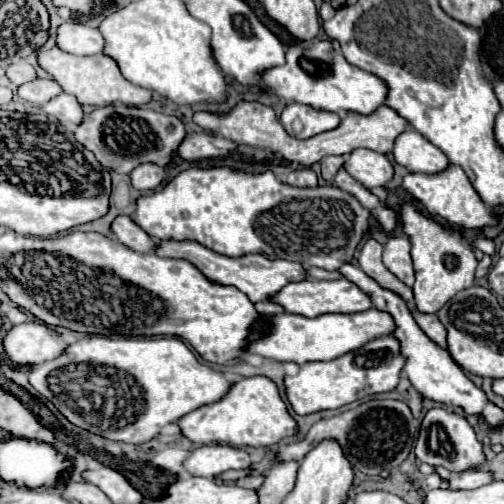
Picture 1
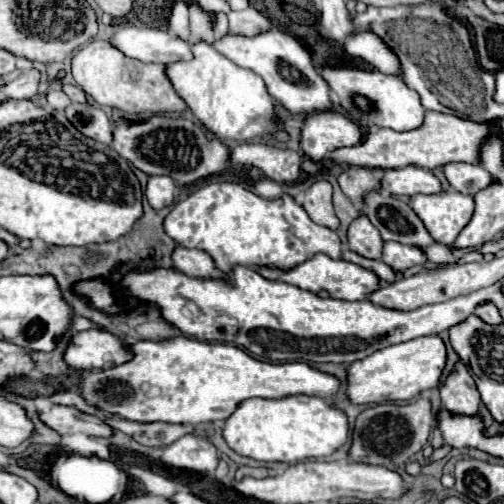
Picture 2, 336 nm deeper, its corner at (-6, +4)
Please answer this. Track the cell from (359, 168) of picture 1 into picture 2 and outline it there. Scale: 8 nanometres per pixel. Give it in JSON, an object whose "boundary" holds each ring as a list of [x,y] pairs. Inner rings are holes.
{"boundary":[[[405,166],[397,170],[383,170],[381,188],[395,196],[415,196],[415,194],[437,194],[443,192],[439,178],[425,168]]]}

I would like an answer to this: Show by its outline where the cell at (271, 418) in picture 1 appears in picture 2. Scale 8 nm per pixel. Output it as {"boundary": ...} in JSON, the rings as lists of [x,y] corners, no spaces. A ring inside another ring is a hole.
{"boundary":[[[291,396],[279,400],[249,398],[239,410],[227,418],[223,438],[237,454],[259,462],[303,462],[309,458],[323,458],[337,452],[349,438],[347,414],[333,408],[323,398]]]}

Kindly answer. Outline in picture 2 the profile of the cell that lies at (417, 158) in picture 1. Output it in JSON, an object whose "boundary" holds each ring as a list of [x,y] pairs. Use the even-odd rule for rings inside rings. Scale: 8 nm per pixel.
{"boundary":[[[447,164],[443,168],[451,188],[455,188],[461,194],[475,196],[479,190],[491,186],[495,178],[483,168],[483,166],[471,166],[471,164]]]}

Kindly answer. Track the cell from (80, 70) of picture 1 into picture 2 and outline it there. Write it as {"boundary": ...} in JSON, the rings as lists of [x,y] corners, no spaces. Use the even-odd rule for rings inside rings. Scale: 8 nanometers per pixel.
{"boundary":[[[95,40],[81,48],[73,56],[71,74],[77,86],[81,86],[99,106],[109,106],[123,110],[127,114],[165,114],[165,112],[183,112],[187,110],[185,100],[173,90],[165,74],[163,64],[145,64],[133,58],[127,58],[111,42]]]}

